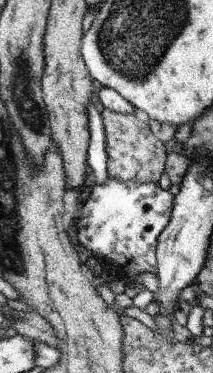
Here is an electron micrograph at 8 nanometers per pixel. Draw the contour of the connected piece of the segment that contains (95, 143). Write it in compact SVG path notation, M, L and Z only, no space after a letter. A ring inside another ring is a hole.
M93 104L88 107L88 131L90 132L87 149L88 166L92 170L91 172L95 174L95 184L102 184L109 176L107 172L106 136L103 117Z

